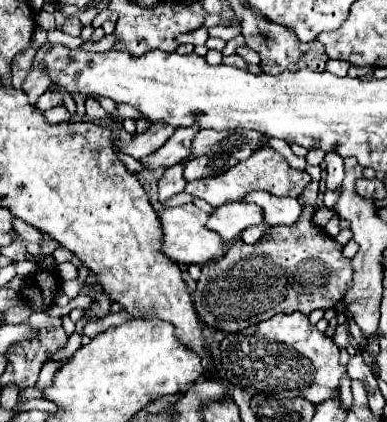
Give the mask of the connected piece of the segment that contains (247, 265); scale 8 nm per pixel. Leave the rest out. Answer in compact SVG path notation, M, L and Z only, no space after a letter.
M304 206L294 226L274 226L268 230L268 238L260 238L254 246L238 240L218 262L204 264L194 292L200 320L222 332L240 332L274 314L292 314L294 310L310 314L314 304L342 302L344 292L352 288L354 270L343 256L343 246L312 224L314 210Z

